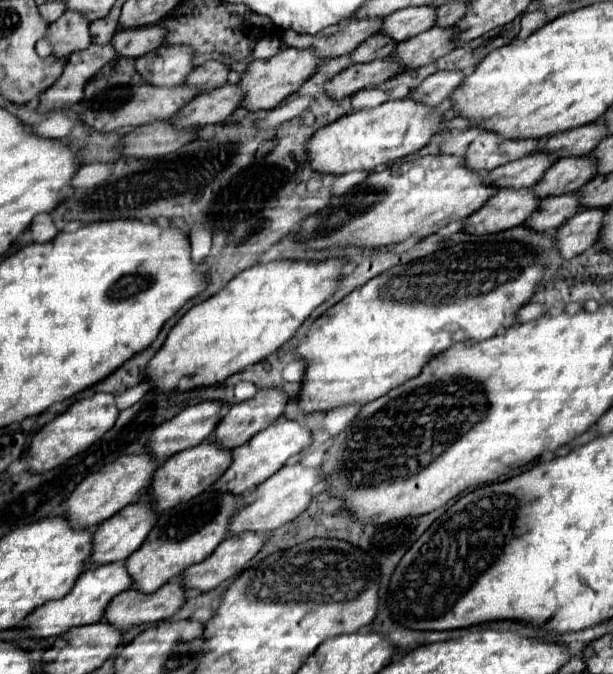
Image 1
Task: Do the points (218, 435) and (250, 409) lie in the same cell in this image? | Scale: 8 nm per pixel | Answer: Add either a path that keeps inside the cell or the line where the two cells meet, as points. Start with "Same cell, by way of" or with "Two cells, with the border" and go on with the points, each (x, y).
Same cell, by way of (232, 421)

